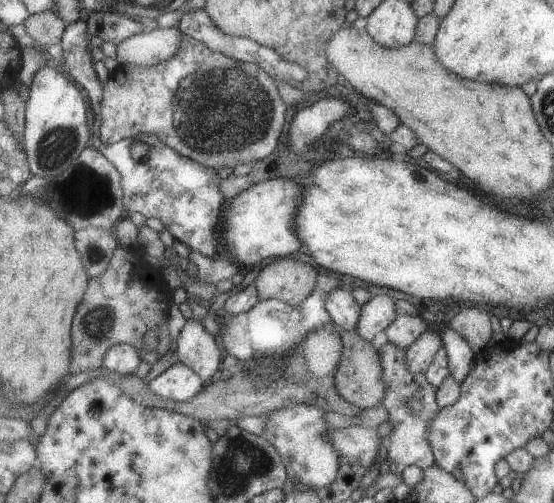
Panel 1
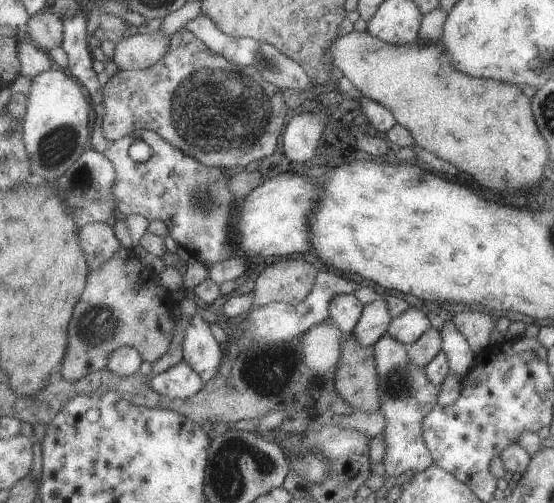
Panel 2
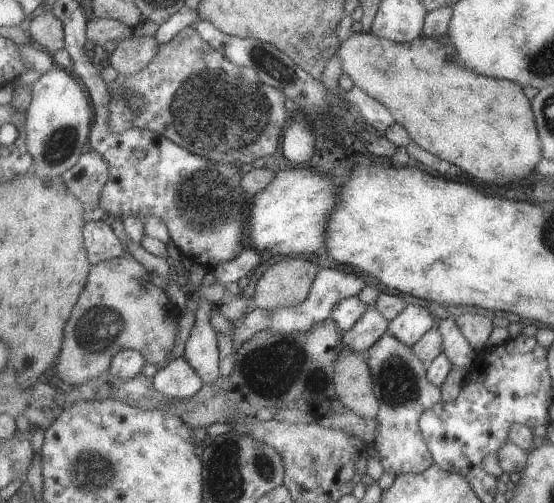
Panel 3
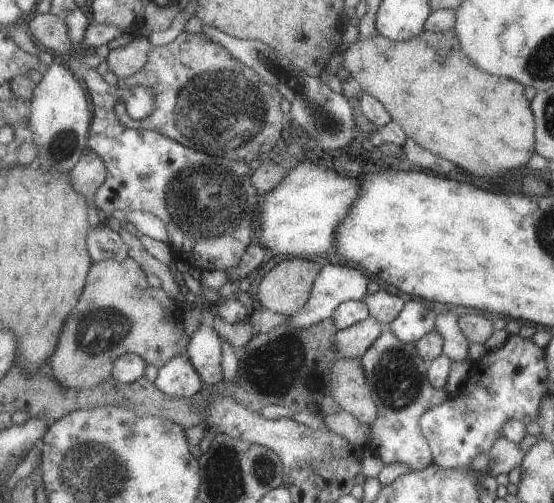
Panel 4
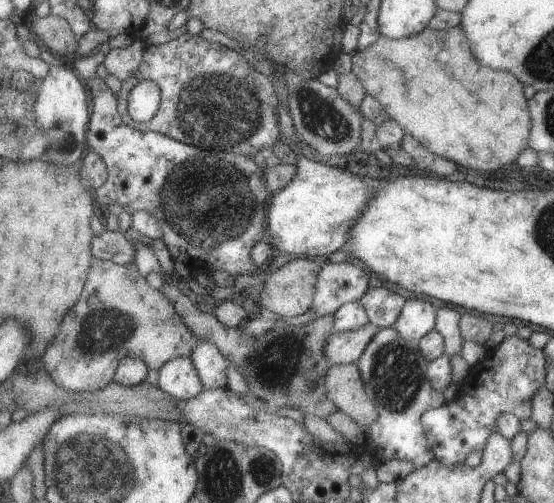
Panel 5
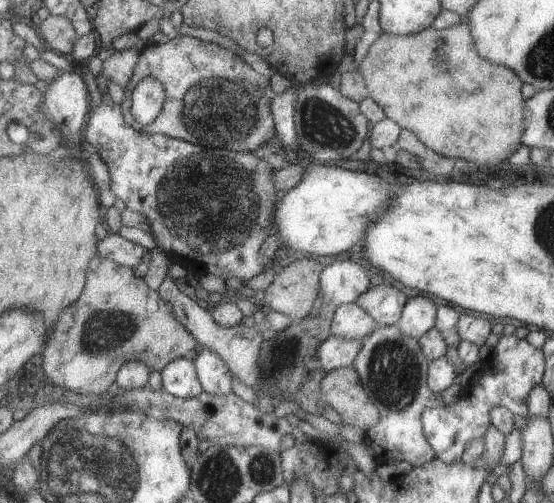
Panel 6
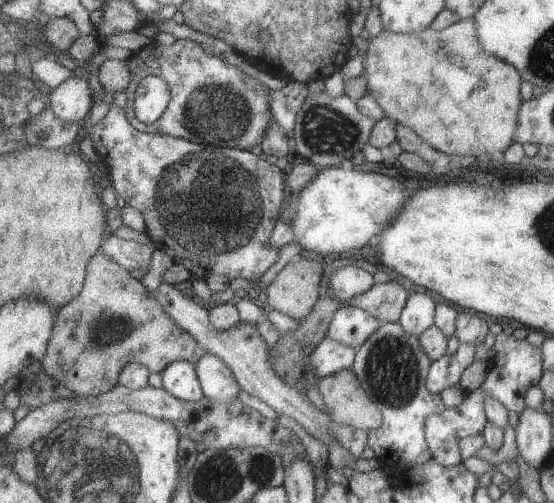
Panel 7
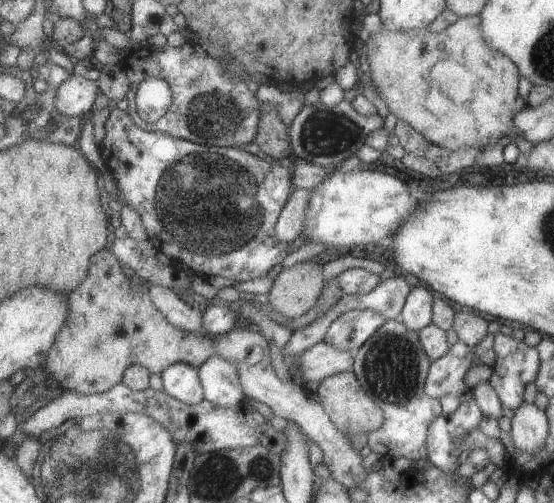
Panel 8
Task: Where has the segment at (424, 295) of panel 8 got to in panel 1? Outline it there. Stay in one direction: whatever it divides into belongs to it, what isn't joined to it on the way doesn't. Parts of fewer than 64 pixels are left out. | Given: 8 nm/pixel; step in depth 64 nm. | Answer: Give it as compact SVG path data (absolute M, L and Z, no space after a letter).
M397 314L395 320L389 324L387 331L384 332L383 338L388 340L392 346L404 350L413 345L413 342L416 342L425 330L426 324L419 314L416 316Z

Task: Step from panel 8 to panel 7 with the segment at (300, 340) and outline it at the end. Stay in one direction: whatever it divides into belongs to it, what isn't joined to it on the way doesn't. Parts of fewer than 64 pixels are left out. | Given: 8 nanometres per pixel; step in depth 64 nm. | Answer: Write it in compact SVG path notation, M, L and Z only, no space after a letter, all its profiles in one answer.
M395 281L377 283L371 290L359 294L342 306L354 306L376 315L381 323L398 322L401 309L405 306L407 291Z

